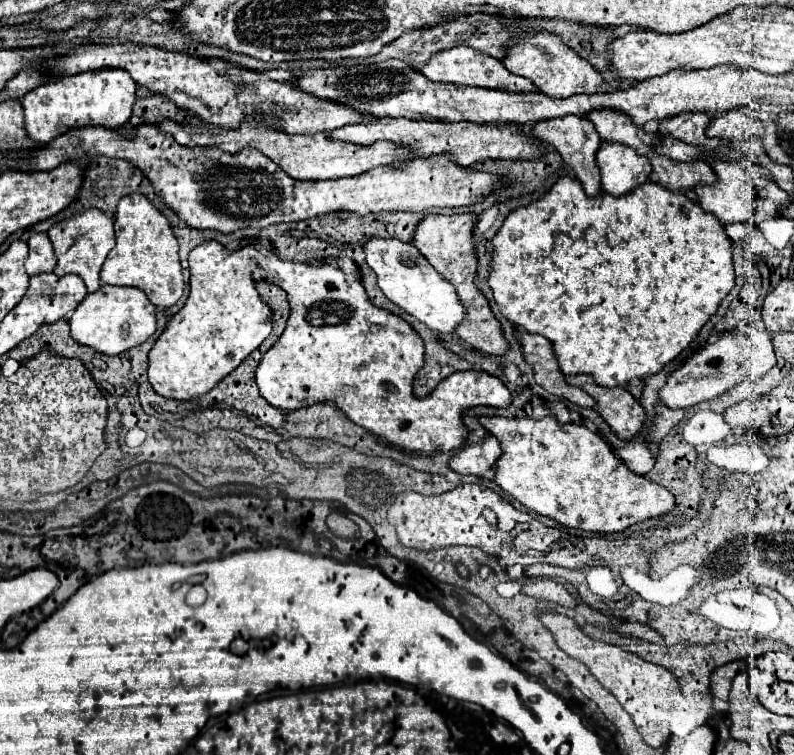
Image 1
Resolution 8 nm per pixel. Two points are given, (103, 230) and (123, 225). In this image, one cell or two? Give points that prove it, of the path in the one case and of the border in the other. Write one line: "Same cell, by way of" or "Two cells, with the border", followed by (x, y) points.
Two cells, with the border (101, 282), (102, 267), (104, 266), (106, 259), (108, 258), (108, 253), (110, 253), (110, 251), (114, 248), (115, 245), (115, 231), (112, 215)

